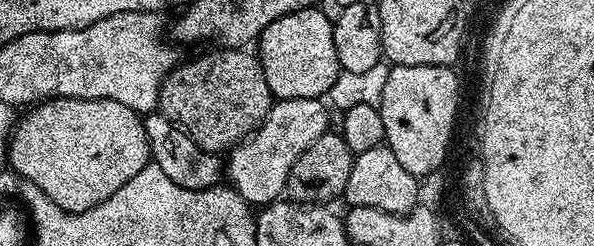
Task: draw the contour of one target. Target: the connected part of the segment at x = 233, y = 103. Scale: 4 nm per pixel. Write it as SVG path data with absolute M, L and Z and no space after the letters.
M241 47L215 50L217 51L211 55L206 54L185 65L177 65L160 85L157 105L159 113L164 114L176 126L180 126L199 147L218 154L221 153L220 150L231 149L251 134L264 121L274 99L265 73L262 72L259 57L253 51L250 53L249 49Z

